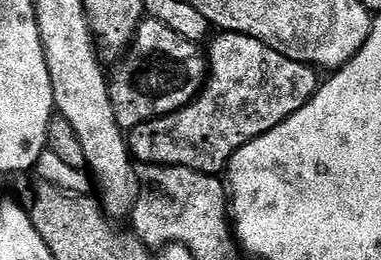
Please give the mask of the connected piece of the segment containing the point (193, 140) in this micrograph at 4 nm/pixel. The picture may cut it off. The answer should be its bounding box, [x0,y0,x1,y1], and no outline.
[128,31,319,177]

